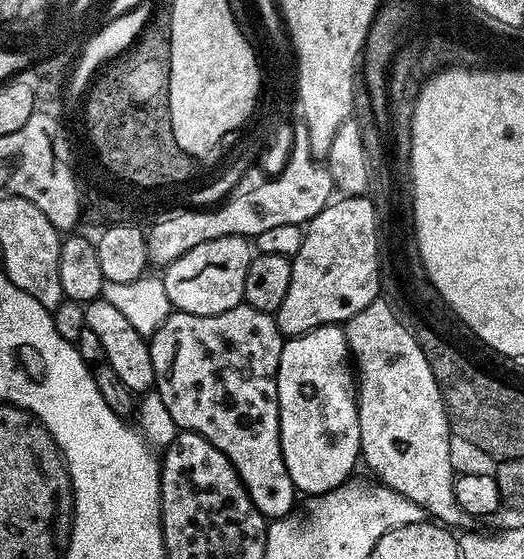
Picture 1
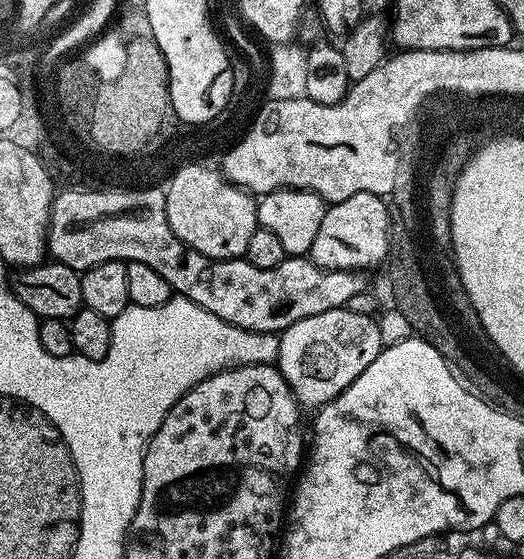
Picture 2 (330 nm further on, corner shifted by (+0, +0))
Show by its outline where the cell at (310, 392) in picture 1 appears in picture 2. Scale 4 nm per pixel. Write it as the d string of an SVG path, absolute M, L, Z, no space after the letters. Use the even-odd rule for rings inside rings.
M348 306L326 310L322 314L302 318L302 322L294 322L294 326L279 333L280 345L276 364L282 378L286 378L290 390L296 396L296 401L305 409L319 410L325 404L335 402L338 394L342 394L342 390L346 390L346 386L350 386L350 382L354 382L354 378L358 378L358 374L362 374L362 370L366 370L366 366L374 362L374 358L378 358L382 347L379 323L360 312L351 312L352 310Z

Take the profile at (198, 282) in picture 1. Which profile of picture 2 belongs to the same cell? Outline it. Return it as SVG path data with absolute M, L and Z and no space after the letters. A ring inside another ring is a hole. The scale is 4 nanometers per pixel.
M215 167L188 168L180 171L180 176L172 176L166 184L164 197L168 225L170 230L188 248L198 250L198 254L206 254L215 260L239 260L244 255L246 245L250 242L250 234L258 227L256 223L257 201L237 184L232 184Z

